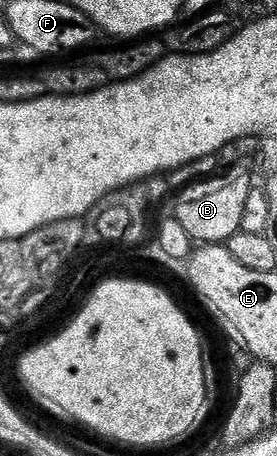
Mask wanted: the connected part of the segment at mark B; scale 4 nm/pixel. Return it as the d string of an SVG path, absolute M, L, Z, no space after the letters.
M230 169L214 175L211 179L203 179L200 183L192 183L176 196L177 211L175 218L179 225L197 245L225 245L235 233L242 231L243 212L247 209L247 197L255 190L253 179L241 169Z

